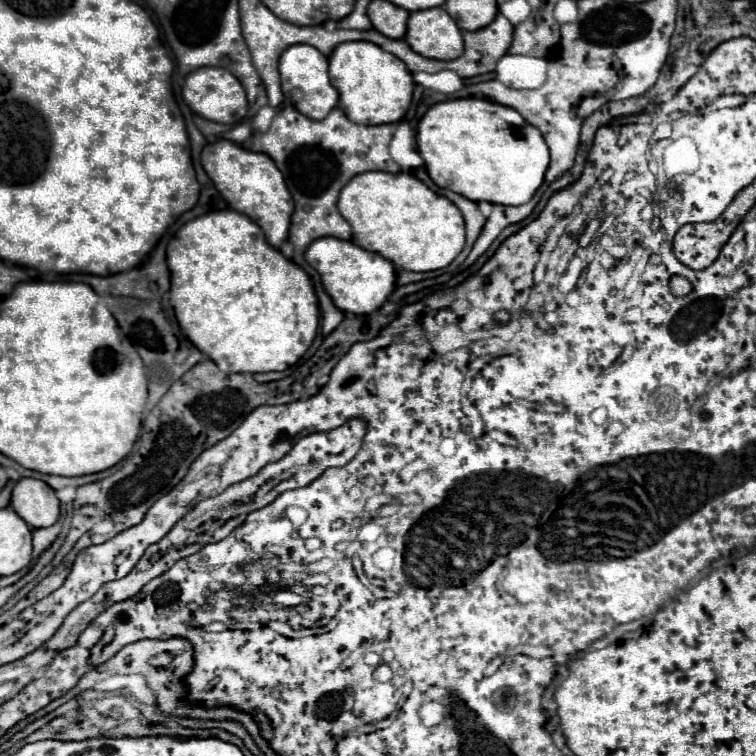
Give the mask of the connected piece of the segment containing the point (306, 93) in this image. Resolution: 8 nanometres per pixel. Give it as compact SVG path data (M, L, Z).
M294 44L280 56L280 76L282 92L290 103L296 106L304 116L312 120L322 120L338 104L338 90L330 84L328 76L328 58L312 48L310 44Z

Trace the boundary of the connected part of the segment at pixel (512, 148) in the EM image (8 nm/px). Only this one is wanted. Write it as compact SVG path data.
M463 97L434 104L418 124L418 150L426 162L426 170L434 184L448 188L474 202L492 202L520 206L526 204L534 192L542 186L544 174L550 162L548 146L542 138L542 132L528 124L516 110L484 100L484 98Z

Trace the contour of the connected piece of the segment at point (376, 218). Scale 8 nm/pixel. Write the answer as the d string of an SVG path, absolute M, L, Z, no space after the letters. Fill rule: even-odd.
M364 172L340 192L340 214L354 230L354 242L390 260L396 268L430 272L446 268L464 248L466 232L460 210L408 172Z

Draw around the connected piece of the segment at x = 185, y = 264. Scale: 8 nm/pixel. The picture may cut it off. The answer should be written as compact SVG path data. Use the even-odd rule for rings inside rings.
M216 210L186 222L168 244L172 272L170 304L184 336L222 372L272 372L294 366L314 342L320 323L318 300L308 274L272 248L260 226L236 210Z

